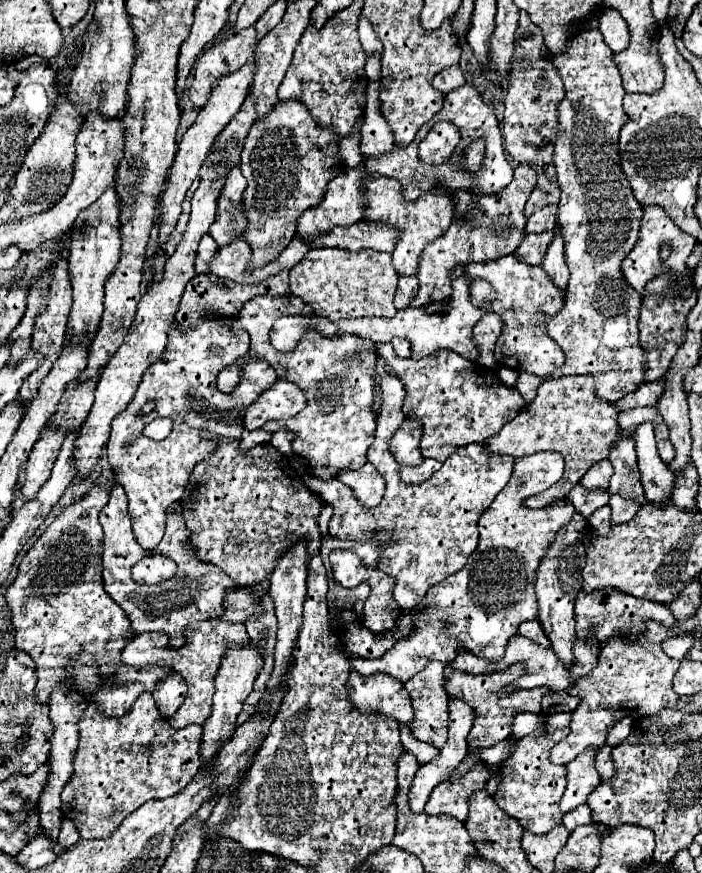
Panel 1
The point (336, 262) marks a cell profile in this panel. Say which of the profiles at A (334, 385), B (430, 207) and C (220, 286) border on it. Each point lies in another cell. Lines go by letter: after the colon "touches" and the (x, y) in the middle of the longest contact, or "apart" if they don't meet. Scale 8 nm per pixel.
A: touches (303, 301)
B: touches (393, 265)
C: touches (288, 281)

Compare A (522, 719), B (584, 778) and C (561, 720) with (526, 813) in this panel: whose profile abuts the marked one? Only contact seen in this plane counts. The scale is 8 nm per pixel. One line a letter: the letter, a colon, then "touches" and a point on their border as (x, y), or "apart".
A: touches (527, 734)
B: touches (564, 790)
C: touches (560, 727)

